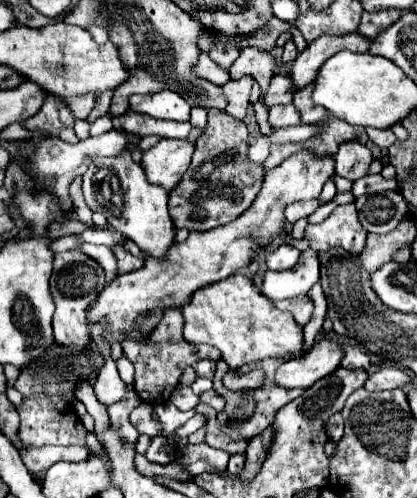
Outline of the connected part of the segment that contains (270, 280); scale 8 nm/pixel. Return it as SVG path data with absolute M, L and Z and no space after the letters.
M313 250L301 252L301 260L283 272L267 270L261 292L269 300L285 300L293 296L305 296L313 284L319 282L319 258Z

